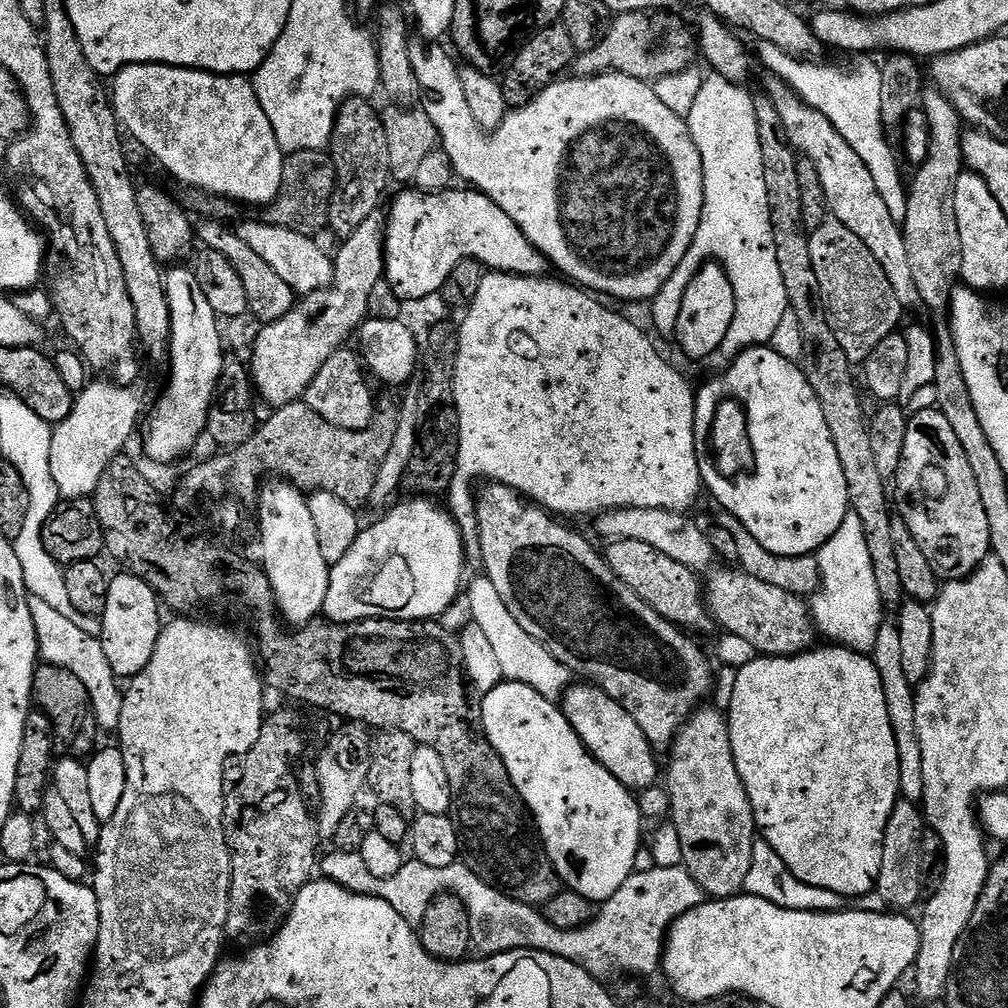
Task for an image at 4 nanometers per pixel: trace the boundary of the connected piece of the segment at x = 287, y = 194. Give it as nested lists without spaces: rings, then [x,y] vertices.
[[[302,150],[301,152],[293,152],[284,161],[280,195],[267,205],[267,219],[271,223],[277,224],[279,228],[294,230],[294,234],[319,237],[319,232],[328,228],[330,198],[334,198],[335,189],[336,171],[331,155],[327,151]]]

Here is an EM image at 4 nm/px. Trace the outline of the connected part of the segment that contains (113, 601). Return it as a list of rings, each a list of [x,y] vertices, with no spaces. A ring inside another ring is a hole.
[[[131,574],[124,576],[113,575],[108,581],[108,597],[106,598],[106,610],[99,621],[98,635],[102,642],[102,650],[106,650],[106,659],[110,662],[110,670],[114,670],[117,678],[131,678],[137,676],[142,670],[146,670],[146,662],[154,658],[154,646],[158,646],[162,619],[162,604],[156,592],[144,580],[140,580]]]

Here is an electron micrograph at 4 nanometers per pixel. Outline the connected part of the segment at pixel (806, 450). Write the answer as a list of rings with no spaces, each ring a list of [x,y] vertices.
[[[771,346],[747,348],[731,361],[732,365],[721,376],[713,378],[696,392],[696,457],[700,467],[700,479],[703,487],[712,491],[712,496],[724,507],[727,515],[738,518],[770,554],[779,556],[811,556],[819,553],[824,543],[842,526],[846,514],[850,511],[848,491],[846,490],[846,474],[842,474],[842,462],[838,462],[838,450],[834,450],[834,438],[830,438],[830,430],[826,427],[826,417],[822,415],[822,406],[818,406],[818,398],[814,398],[814,390],[810,390],[810,382],[806,382],[803,367],[795,360],[782,358]]]

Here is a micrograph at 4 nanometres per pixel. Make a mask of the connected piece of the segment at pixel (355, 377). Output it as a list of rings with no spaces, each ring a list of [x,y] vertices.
[[[345,346],[330,357],[322,370],[318,370],[314,382],[310,382],[304,391],[302,400],[310,406],[310,410],[314,410],[314,414],[326,418],[330,426],[338,426],[342,430],[366,430],[377,414],[378,404],[372,401],[372,392],[368,389],[369,377],[361,357],[350,349]]]

